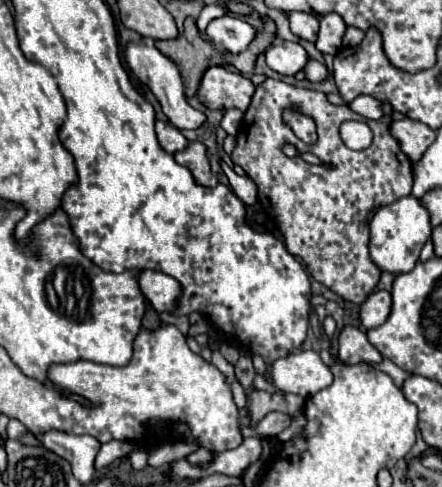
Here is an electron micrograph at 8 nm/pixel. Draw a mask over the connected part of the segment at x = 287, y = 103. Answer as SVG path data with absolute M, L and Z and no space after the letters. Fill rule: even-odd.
M265 79L255 89L251 105L243 117L243 127L237 133L235 151L231 153L233 163L241 165L247 171L247 175L255 181L255 185L259 189L259 205L283 233L287 251L291 255L299 255L303 259L303 263L307 265L307 271L313 275L313 279L317 279L319 283L323 283L325 287L329 287L331 291L341 295L345 301L351 301L355 305L361 305L375 291L379 275L381 275L381 271L369 257L369 247L367 247L369 245L369 217L377 207L391 205L393 201L397 201L397 197L407 197L411 193L411 185L413 185L411 161L409 161L409 157L405 157L405 153L401 153L397 141L389 133L391 113L393 113L393 107L389 103L383 103L383 117L373 121L373 119L367 119L367 117L351 111L349 105L331 105L327 101L325 93L321 93L321 91L295 87L295 85L289 85L283 81L275 81L275 79ZM285 107L297 107L303 115L309 115L317 123L319 141L315 145L307 145L293 135L289 125L283 121ZM349 119L363 121L371 127L373 143L367 149L353 151L343 145L343 141L339 137L339 127L343 121L349 121ZM287 143L295 145L299 155L313 153L331 167L309 165L299 155L287 157L283 153L283 145L287 145Z

